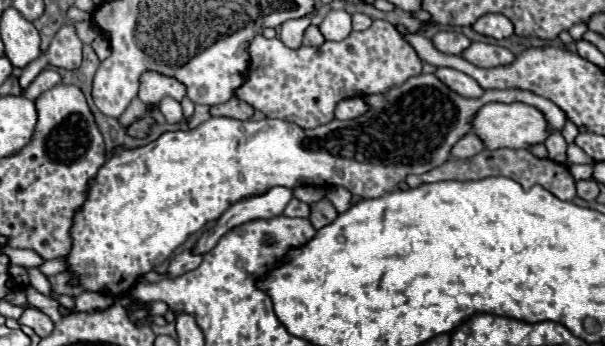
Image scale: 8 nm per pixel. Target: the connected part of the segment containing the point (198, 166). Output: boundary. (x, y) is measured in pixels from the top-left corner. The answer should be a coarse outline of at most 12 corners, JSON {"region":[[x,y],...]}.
{"region":[[436,75],[316,129],[210,117],[88,181],[64,257],[110,297],[276,185],[362,199],[440,167],[492,101]]}

